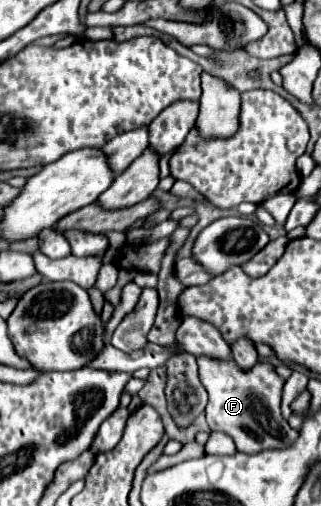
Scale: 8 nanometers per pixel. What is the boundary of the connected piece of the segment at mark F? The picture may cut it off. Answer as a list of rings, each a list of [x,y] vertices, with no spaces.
[[[208,357],[198,359],[200,381],[206,387],[210,399],[206,405],[206,421],[212,431],[228,433],[236,449],[242,453],[262,451],[268,447],[290,447],[298,439],[298,431],[288,425],[280,413],[282,377],[276,375],[270,363],[256,363],[250,371],[242,371],[232,361],[212,361]]]

